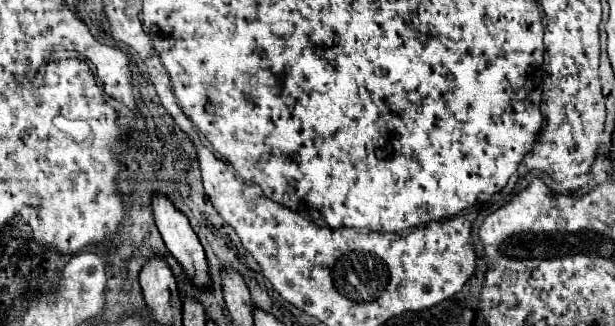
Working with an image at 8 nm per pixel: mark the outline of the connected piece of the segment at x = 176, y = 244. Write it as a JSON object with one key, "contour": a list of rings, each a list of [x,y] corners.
{"contour":[[[163,196],[153,198],[153,216],[167,250],[183,266],[193,284],[199,290],[207,290],[211,286],[209,264],[197,234],[189,226],[189,220]]]}

